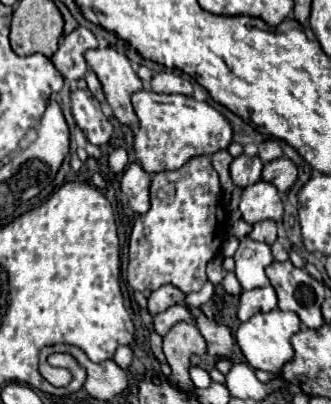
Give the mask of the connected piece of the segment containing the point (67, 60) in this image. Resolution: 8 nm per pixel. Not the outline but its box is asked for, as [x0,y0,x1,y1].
[51,26,97,80]

